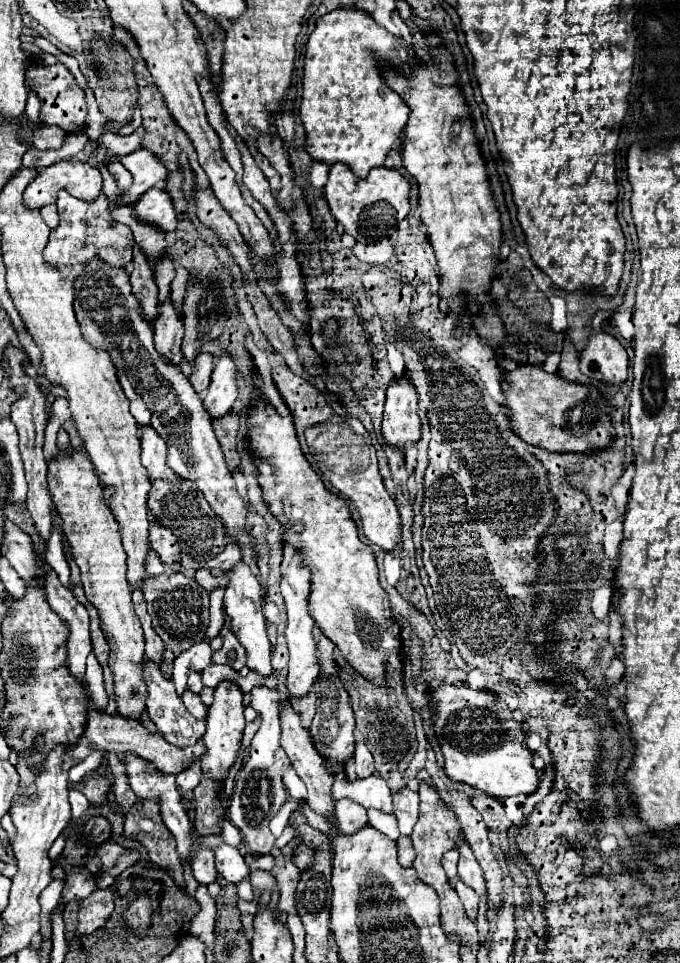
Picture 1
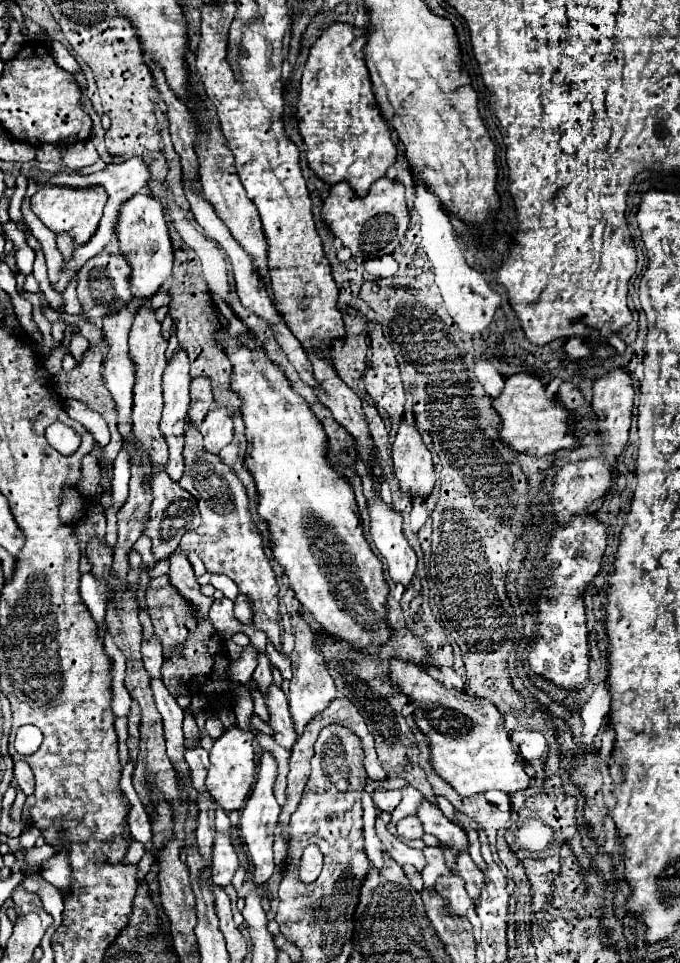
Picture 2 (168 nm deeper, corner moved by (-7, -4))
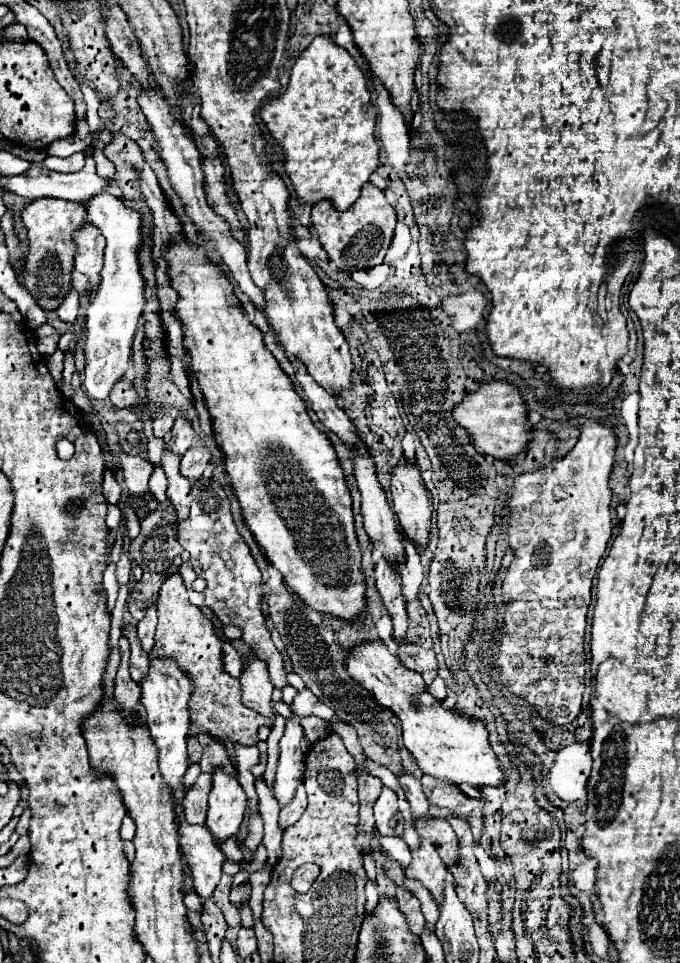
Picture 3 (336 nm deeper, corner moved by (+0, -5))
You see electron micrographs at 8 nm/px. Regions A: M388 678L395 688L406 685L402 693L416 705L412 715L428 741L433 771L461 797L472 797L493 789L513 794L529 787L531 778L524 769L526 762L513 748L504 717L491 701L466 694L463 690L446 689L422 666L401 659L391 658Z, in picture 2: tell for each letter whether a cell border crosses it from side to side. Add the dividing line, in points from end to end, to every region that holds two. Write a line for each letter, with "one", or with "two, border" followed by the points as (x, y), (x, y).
A: one

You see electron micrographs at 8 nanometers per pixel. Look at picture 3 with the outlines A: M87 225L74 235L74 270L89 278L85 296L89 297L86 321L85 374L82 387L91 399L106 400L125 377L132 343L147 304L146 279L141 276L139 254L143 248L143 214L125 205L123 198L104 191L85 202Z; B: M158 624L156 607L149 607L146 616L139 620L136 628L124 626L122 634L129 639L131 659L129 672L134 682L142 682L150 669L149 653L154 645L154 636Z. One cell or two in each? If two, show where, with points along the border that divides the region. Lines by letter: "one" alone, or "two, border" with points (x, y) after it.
A: two, border (88, 223), (99, 230), (105, 241), (103, 264), (99, 273), (100, 282), (89, 298)
B: two, border (136, 628), (135, 638), (139, 643), (139, 647), (148, 654)

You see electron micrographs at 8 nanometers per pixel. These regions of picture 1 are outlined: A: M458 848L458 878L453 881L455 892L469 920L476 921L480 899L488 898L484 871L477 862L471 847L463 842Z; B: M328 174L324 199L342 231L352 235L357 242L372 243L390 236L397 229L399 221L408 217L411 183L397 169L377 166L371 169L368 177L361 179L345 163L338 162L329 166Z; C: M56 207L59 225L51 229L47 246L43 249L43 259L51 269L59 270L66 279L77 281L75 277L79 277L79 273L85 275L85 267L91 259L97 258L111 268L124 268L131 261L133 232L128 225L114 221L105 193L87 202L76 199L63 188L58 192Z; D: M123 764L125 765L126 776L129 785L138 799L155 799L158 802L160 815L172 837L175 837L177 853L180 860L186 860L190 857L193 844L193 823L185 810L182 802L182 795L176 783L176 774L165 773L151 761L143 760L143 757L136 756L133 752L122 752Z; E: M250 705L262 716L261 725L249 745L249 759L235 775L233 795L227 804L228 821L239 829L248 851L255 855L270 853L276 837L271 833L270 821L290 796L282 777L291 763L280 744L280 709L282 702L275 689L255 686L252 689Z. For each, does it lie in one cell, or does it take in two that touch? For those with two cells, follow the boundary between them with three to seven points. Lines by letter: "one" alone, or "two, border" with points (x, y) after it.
A: two, border (457, 879), (462, 880), (480, 898)
B: one
C: one
D: one
E: one

